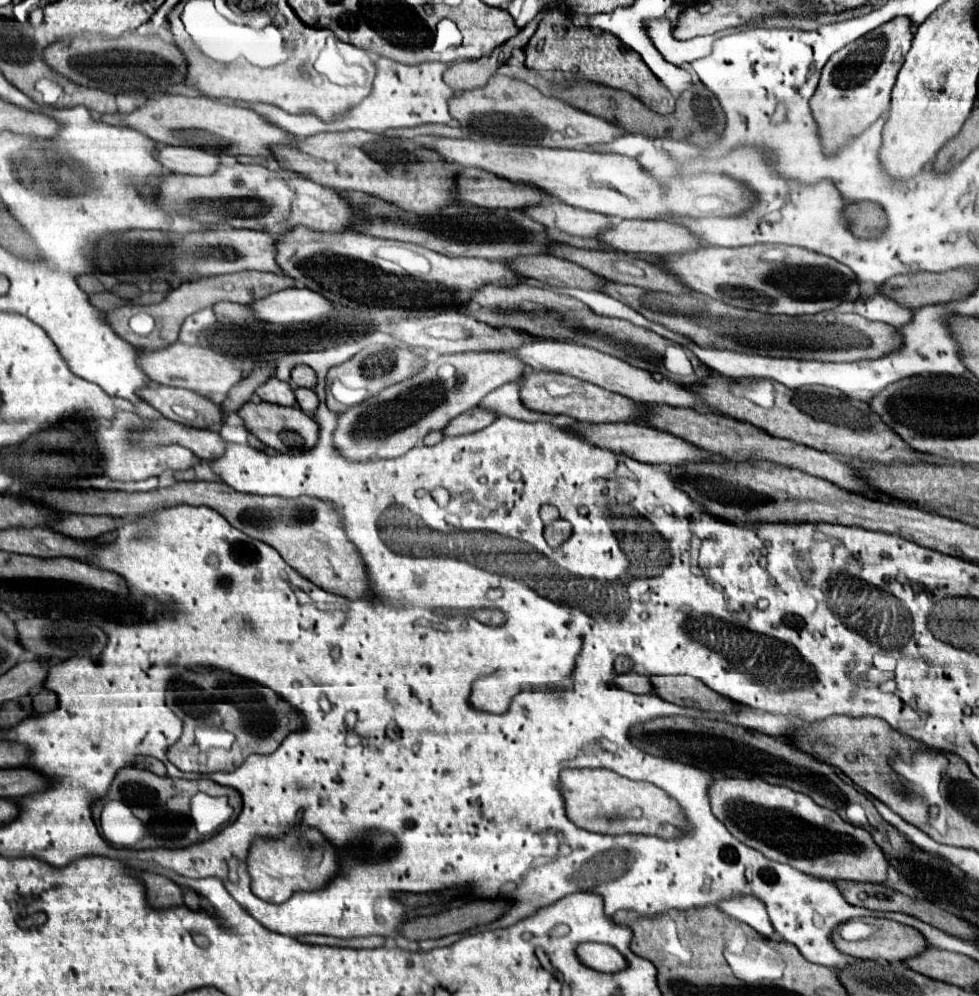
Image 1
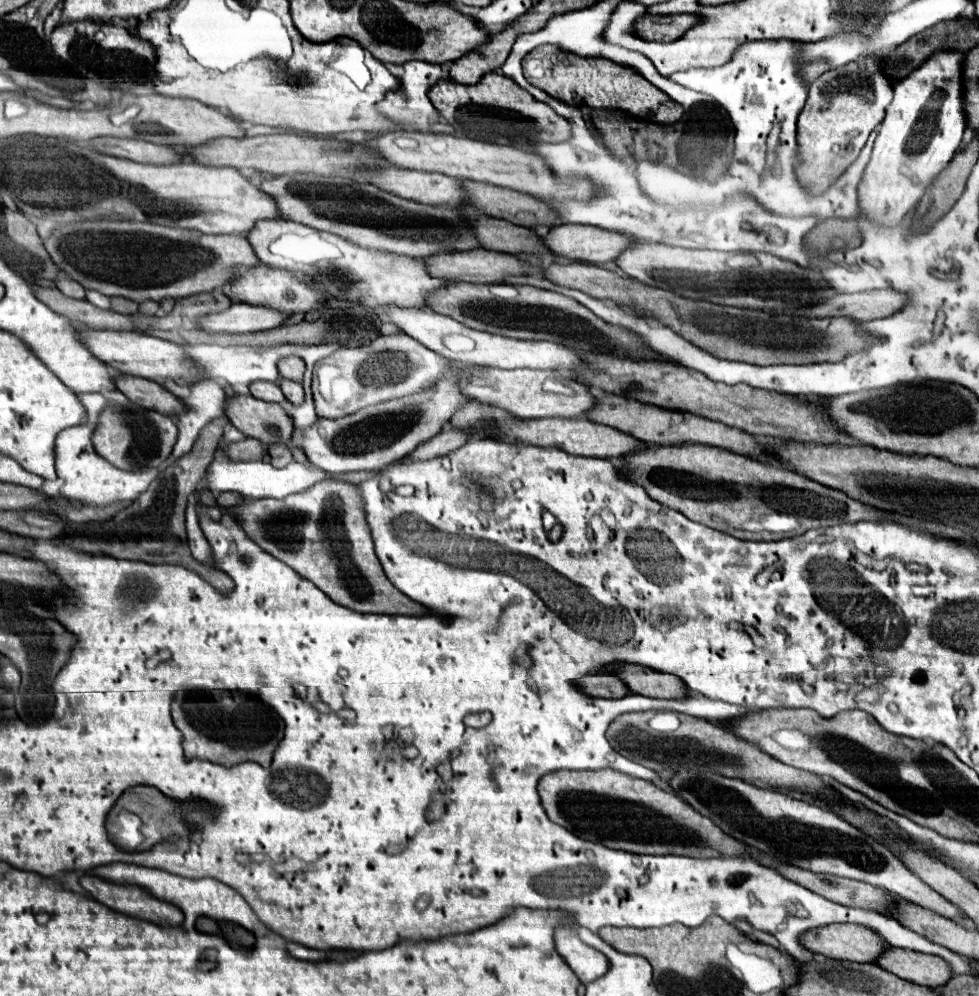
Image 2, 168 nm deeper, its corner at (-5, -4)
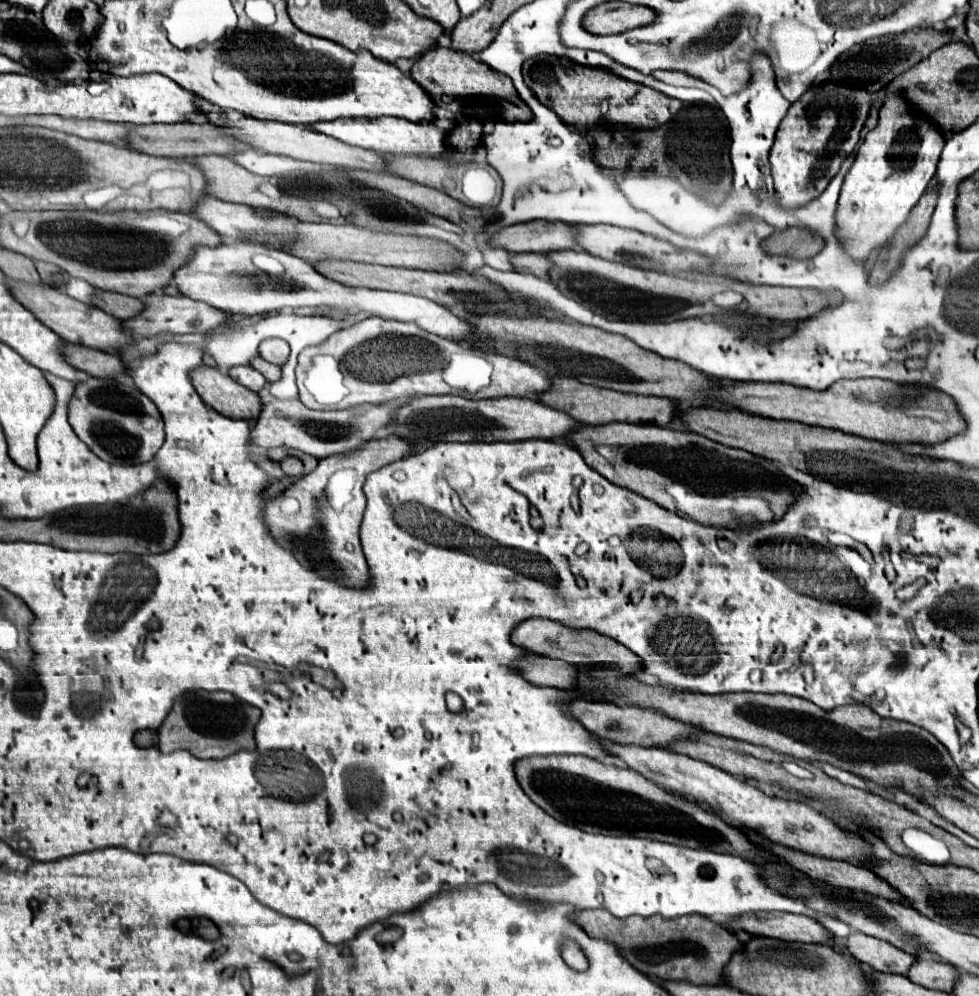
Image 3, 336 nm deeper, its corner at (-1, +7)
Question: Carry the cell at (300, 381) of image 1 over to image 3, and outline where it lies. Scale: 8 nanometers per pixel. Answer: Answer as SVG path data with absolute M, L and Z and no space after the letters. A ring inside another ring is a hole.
M268 339L268 341L262 341L260 345L260 357L266 359L268 363L284 365L288 361L288 355L290 355L290 347L282 339Z

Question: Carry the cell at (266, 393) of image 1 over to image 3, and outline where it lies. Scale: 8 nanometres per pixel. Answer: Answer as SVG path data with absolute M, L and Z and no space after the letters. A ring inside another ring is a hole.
M236 367L236 369L230 369L230 377L234 381L238 381L240 385L252 389L252 391L260 391L264 389L266 385L266 379L262 377L262 373L258 373L254 367Z

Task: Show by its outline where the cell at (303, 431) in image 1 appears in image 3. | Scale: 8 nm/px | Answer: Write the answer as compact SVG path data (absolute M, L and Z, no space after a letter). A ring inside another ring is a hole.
M202 365L192 373L192 381L202 401L218 413L232 419L258 419L262 411L258 393L232 381L232 377L222 375L218 369Z

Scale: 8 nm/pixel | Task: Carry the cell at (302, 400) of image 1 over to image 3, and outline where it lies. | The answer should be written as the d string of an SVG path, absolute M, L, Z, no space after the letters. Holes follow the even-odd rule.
M256 357L256 361L252 361L252 367L258 369L270 383L274 383L274 381L278 381L278 379L282 377L280 367L278 367L278 365L272 365L272 363L268 363L268 361L264 361L262 357Z

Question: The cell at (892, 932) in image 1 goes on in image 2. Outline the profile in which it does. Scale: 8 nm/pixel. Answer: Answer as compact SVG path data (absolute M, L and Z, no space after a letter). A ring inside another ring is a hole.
M830 924L808 930L800 936L800 944L814 954L850 962L874 962L886 948L872 930L856 924Z

